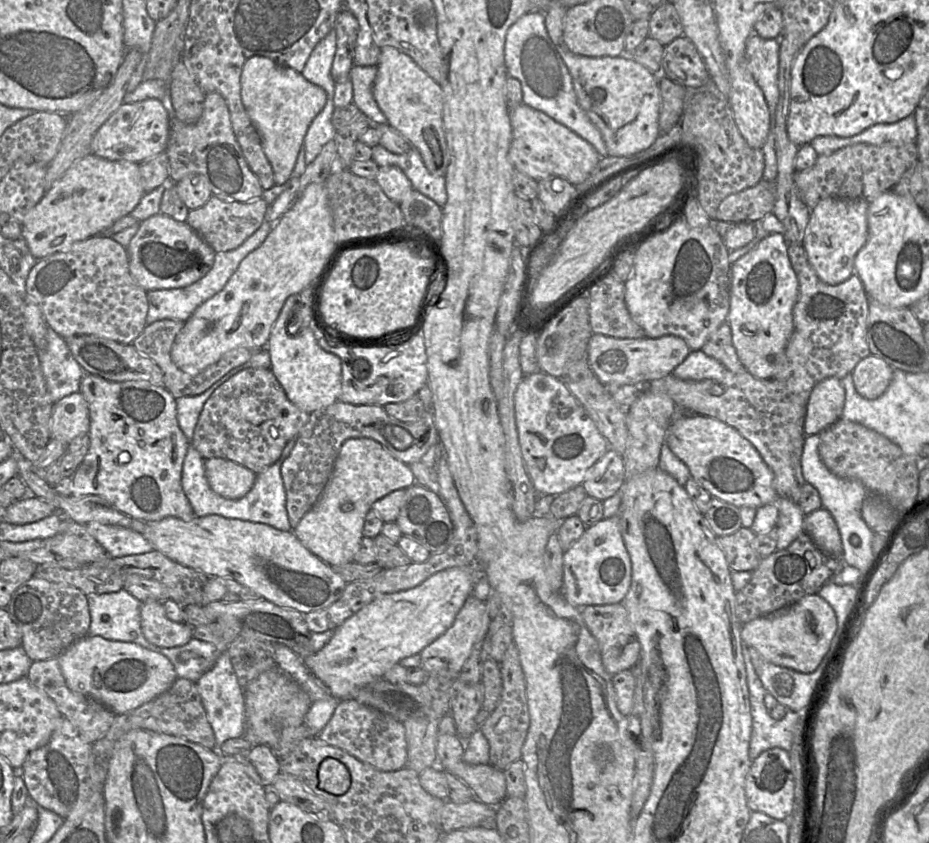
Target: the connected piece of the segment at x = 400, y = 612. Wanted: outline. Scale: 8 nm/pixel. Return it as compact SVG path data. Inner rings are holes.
M453 567L437 572L420 585L383 594L338 626L328 643L306 656L304 663L338 700L351 699L355 692L384 674L400 660L419 654L454 622L474 588L473 572Z

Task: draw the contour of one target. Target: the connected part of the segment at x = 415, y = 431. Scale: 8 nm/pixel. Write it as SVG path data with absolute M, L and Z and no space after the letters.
M336 401L335 403L310 413L308 422L296 437L295 446L281 465L281 476L286 492L286 510L291 529L315 505L326 486L342 444L350 438L370 438L380 443L394 458L411 465L421 461L423 455L435 445L439 445L439 435L435 426L432 409L425 409L422 417L414 422L402 422L390 416L380 405L354 405Z

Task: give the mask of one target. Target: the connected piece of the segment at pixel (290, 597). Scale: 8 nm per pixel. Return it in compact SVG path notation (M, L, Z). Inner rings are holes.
M216 514L183 520L165 517L158 521L145 522L142 535L155 550L168 558L199 570L209 577L232 578L253 590L261 598L284 608L293 608L303 614L322 610L337 601L343 594L346 582L335 570L305 548L293 531L281 531L263 523Z

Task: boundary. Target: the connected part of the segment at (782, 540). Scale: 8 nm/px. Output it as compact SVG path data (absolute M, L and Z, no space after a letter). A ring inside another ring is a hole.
M778 498L776 501L779 515L776 524L778 532L777 550L786 549L804 531L804 517L798 503L788 498Z

